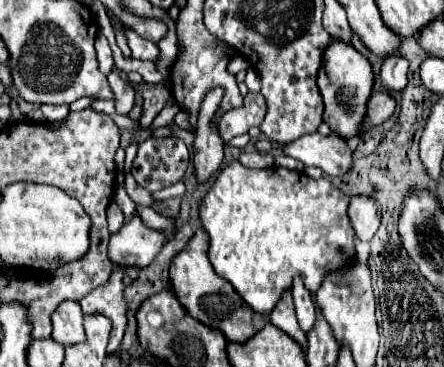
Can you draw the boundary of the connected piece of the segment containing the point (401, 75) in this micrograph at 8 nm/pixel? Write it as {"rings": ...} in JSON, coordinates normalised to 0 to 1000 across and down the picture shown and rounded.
{"rings":[[[905,150],[869,155],[860,172],[860,193],[856,193],[856,215],[860,215],[865,243],[905,248],[919,226],[914,199],[919,199],[919,166]]]}

